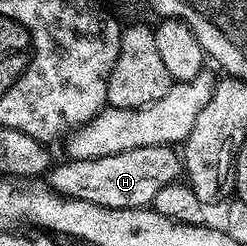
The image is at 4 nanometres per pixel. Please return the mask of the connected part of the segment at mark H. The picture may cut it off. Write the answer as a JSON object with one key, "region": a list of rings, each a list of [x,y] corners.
{"region":[[[173,146],[128,149],[124,153],[112,153],[112,157],[95,159],[71,159],[66,163],[55,162],[48,172],[50,188],[69,199],[88,201],[108,209],[150,207],[164,185],[179,182],[184,164]]]}

